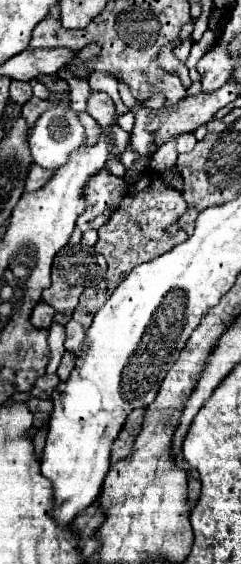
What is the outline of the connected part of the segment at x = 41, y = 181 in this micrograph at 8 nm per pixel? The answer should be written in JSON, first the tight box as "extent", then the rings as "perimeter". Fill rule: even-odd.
{"extent":[26,164,54,190],"perimeter":[[[34,164],[30,168],[28,178],[26,178],[26,190],[38,190],[38,188],[42,188],[50,180],[52,174],[54,174],[54,170],[46,170],[46,168]]]}

